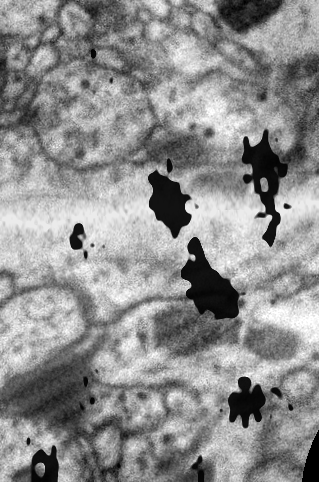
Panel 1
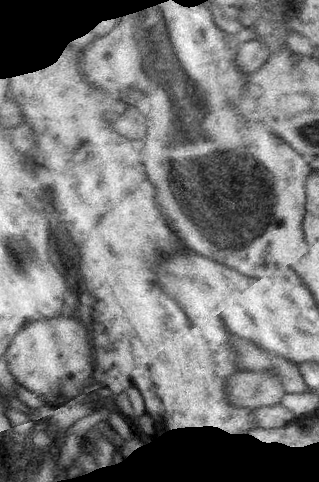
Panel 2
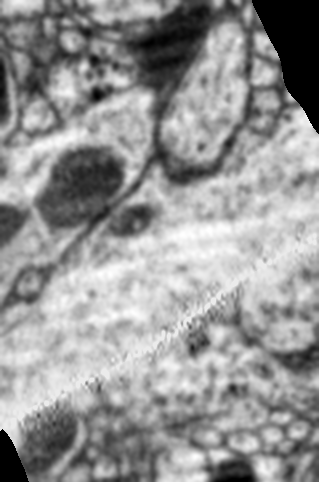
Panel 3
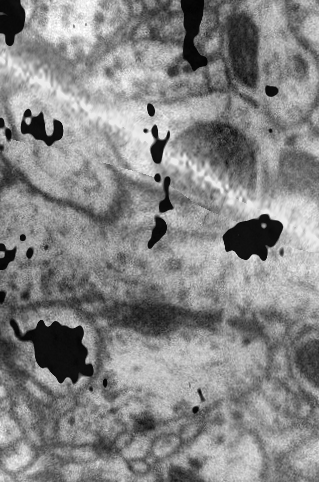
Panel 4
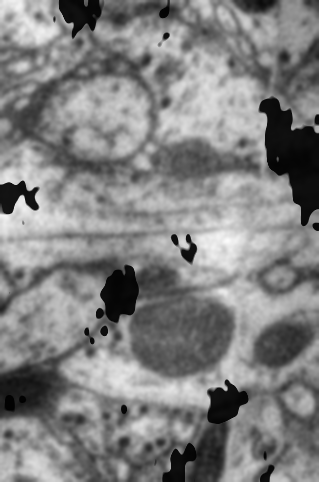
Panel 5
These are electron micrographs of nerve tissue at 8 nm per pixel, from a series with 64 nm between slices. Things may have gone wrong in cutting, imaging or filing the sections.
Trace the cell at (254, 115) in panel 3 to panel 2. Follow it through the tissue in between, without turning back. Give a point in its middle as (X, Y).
(257, 391)

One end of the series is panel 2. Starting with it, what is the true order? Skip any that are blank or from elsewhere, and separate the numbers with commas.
2, 4, 5, 3, 1

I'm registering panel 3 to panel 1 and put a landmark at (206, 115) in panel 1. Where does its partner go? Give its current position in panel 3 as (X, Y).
(198, 370)

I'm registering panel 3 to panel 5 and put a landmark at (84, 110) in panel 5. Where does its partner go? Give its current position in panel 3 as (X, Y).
(308, 302)

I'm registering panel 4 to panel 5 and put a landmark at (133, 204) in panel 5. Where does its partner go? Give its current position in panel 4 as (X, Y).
(101, 272)

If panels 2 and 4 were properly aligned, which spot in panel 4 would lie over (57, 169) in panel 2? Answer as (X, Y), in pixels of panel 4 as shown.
(233, 295)

